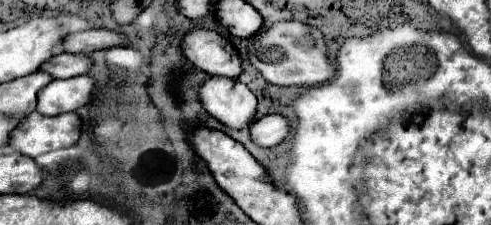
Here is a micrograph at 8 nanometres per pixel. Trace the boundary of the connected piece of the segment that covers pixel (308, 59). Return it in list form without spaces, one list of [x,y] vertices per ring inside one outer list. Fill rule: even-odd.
[[[278,22],[254,36],[248,46],[248,60],[270,82],[278,86],[318,86],[334,76],[334,66],[326,54],[324,34],[302,22]]]

